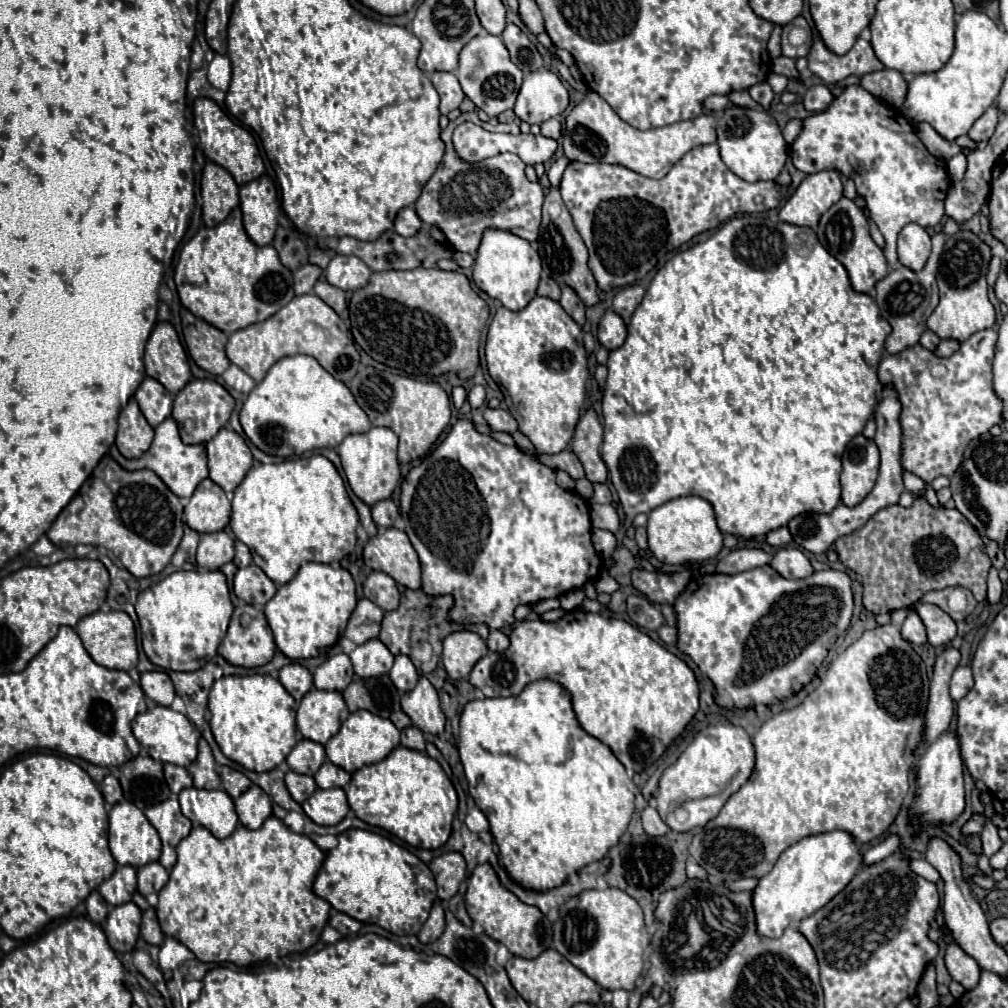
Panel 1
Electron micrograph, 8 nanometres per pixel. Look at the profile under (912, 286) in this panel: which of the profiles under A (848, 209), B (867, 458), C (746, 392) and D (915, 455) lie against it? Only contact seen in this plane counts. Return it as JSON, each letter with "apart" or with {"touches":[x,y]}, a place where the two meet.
{"A":{"touches":[883,277]},"B":"apart","C":{"touches":[887,322]},"D":{"touches":[902,350]}}

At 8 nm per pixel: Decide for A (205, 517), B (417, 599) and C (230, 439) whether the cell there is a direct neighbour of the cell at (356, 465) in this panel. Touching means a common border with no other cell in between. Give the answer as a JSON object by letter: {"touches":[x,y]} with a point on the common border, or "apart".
{"A":"apart","B":"apart","C":"apart"}

